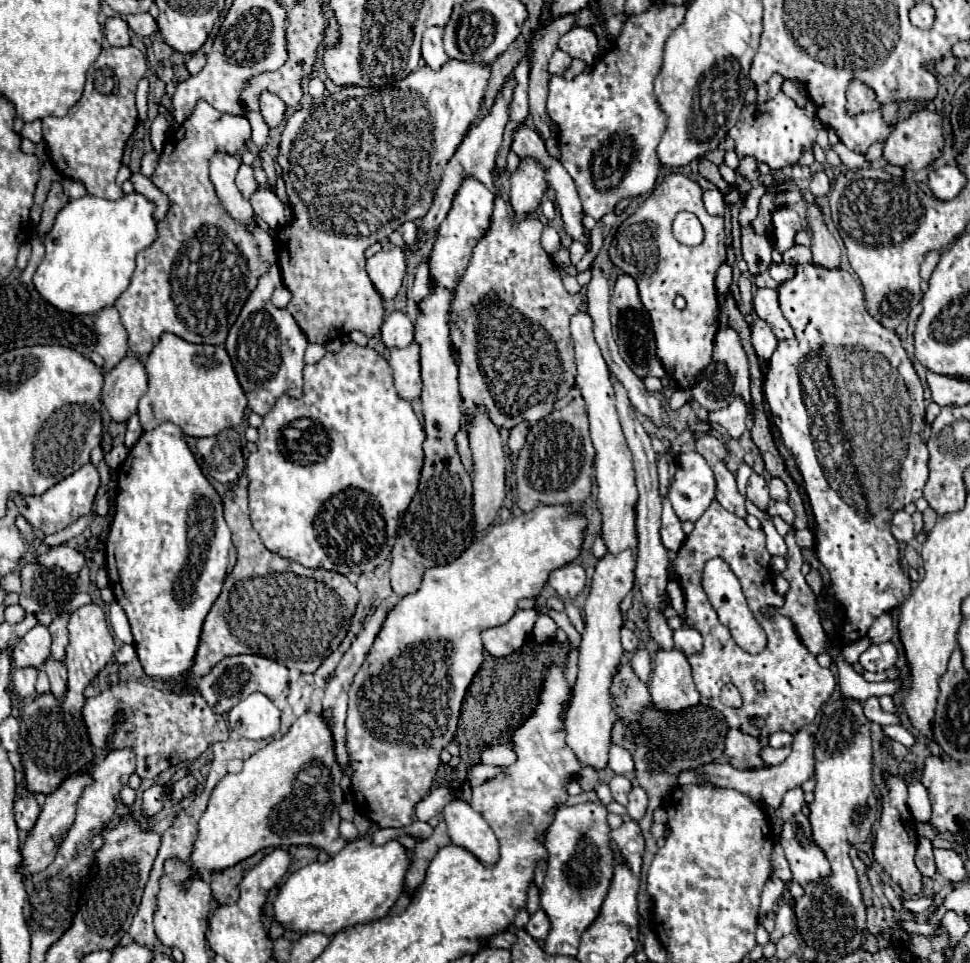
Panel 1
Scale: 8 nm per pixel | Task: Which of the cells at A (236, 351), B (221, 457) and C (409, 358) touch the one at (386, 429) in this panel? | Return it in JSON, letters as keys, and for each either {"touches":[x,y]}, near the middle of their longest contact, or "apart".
{"A":{"touches":[289,394]},"B":{"touches":[245,464]},"C":{"touches":[394,385]}}

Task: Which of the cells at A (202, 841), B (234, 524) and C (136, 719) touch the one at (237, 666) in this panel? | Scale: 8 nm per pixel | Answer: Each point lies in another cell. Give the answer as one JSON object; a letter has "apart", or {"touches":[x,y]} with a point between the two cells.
{"A":"apart","B":{"touches":[243,654]},"C":{"touches":[208,704]}}

